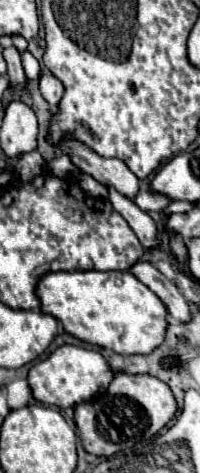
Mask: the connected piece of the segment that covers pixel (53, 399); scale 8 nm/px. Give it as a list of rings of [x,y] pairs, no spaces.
[[[63,345],[57,351],[53,351],[47,359],[35,363],[29,371],[29,385],[33,391],[33,397],[45,405],[55,405],[61,409],[75,407],[79,403],[91,401],[97,393],[105,391],[111,379],[115,377],[113,369],[109,367],[109,361],[91,349],[75,347],[75,345]]]

